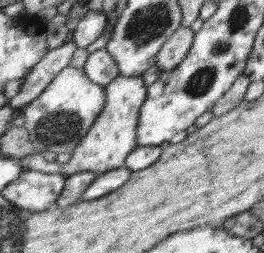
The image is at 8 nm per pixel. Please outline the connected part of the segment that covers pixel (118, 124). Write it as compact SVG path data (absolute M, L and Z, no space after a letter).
M119 75L109 85L105 86L105 91L107 91L105 111L87 131L87 136L81 139L76 149L72 151L71 158L67 163L49 162L40 152L35 151L31 155L19 158L21 165L27 170L36 170L48 174L59 173L65 175L66 179L69 175L75 175L81 171L91 171L98 178L107 171L123 167L128 155L137 149L137 122L139 122L141 105L147 99L147 89L142 76L123 77L123 75Z

